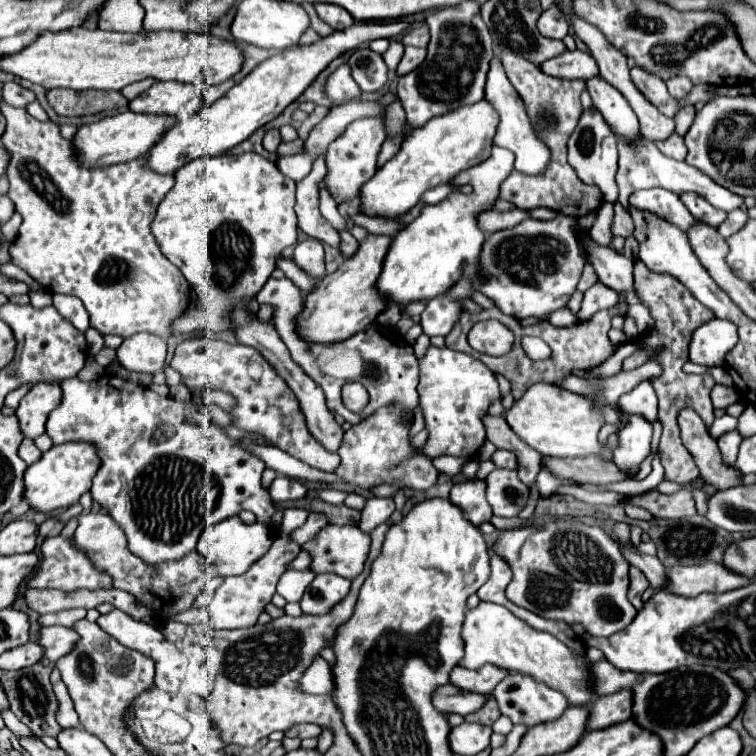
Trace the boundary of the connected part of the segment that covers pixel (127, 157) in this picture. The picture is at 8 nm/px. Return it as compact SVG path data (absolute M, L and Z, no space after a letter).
M124 111L96 123L82 125L74 137L74 147L80 151L82 163L86 167L118 165L146 155L146 151L154 147L158 139L162 139L162 131L172 125L174 119L166 119L166 115L134 115L132 111Z

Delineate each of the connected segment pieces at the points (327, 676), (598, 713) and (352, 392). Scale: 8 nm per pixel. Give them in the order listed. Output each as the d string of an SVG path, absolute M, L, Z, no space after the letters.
M318 657L312 665L306 669L306 673L300 679L300 691L310 694L330 694L334 690L334 682L331 668L326 660Z
M622 689L612 695L598 697L590 705L590 719L588 719L586 731L604 729L604 727L622 723L630 717L632 717L632 695L630 695L630 691Z
M348 383L341 391L344 405L351 411L359 413L368 403L368 393L360 383Z

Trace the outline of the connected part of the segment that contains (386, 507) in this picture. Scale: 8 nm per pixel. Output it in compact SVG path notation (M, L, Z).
M370 497L366 501L366 507L362 511L362 519L360 519L360 529L364 533L370 533L374 527L378 527L380 523L386 523L388 517L394 513L394 501L392 499L382 499L382 497Z

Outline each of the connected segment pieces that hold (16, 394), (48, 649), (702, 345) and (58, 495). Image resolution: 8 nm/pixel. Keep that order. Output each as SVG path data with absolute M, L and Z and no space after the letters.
M28 383L28 385L22 385L20 389L16 389L16 391L12 391L8 397L6 397L6 401L4 401L4 405L6 407L10 407L10 409L16 409L18 407L18 403L20 403L20 399L28 393L32 389L32 383Z
M60 625L42 627L40 639L38 639L40 647L44 649L44 659L48 661L56 661L66 653L70 653L76 641L78 641L78 635L70 627L60 627Z
M712 319L698 327L690 341L690 361L704 367L722 367L726 353L736 345L736 327L724 319Z
M66 443L66 445L54 445L50 447L38 463L30 465L26 469L24 475L24 483L26 483L26 491L24 491L24 499L30 503L30 507L50 513L54 509L68 509L74 503L78 503L78 499L90 491L92 487L92 477L96 475L100 467L100 459L98 459L98 451L92 443Z

